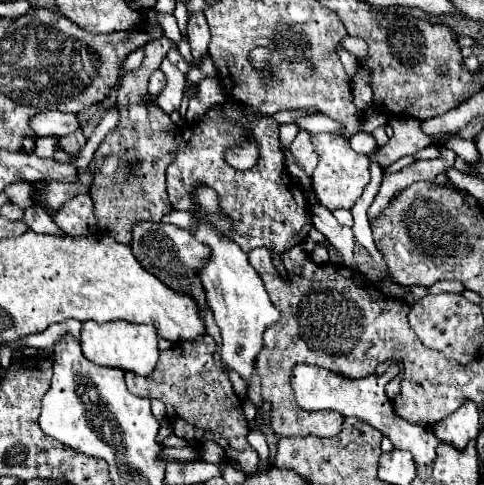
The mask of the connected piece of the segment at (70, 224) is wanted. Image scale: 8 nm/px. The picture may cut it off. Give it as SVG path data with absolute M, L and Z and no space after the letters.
M76 194L62 208L52 210L44 206L48 216L60 226L62 232L70 236L92 236L96 234L96 216L92 198L86 194Z

